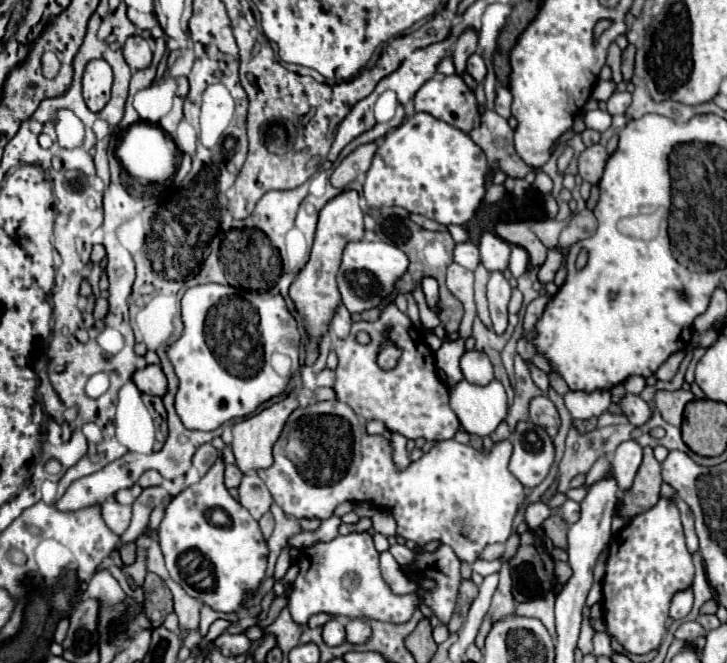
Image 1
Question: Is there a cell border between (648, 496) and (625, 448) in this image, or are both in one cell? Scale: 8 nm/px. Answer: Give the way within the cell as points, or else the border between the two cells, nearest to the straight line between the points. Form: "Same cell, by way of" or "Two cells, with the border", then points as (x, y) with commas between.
Two cells, with the border (620, 494), (627, 492), (633, 486), (633, 481), (635, 480), (636, 474), (638, 473), (638, 470), (640, 469), (640, 464), (643, 460), (643, 447)

